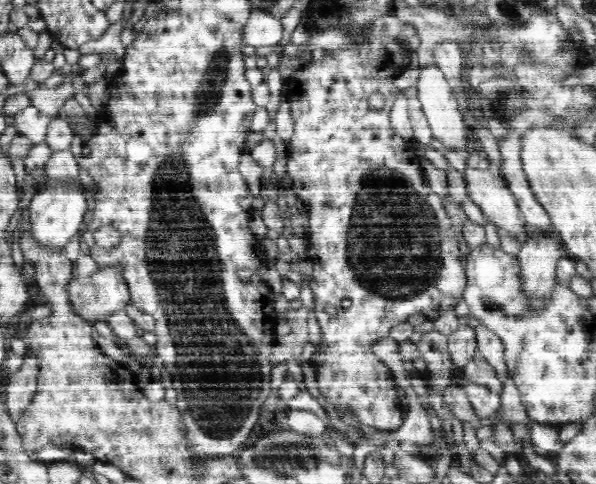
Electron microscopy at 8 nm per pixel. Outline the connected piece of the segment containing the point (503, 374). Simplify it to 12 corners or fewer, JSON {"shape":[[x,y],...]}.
{"shape":[[476,326],[477,352],[498,378],[510,382],[504,343],[486,326]]}

